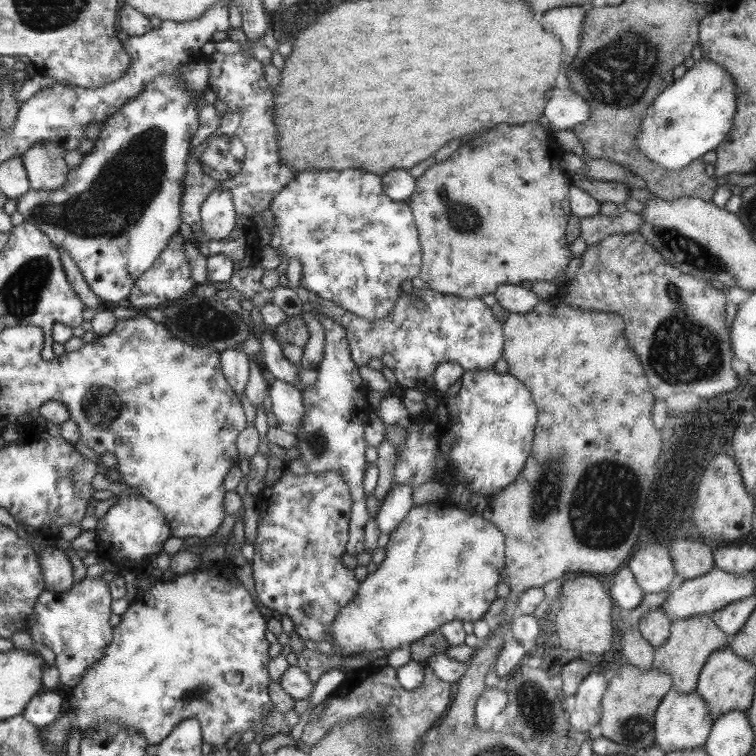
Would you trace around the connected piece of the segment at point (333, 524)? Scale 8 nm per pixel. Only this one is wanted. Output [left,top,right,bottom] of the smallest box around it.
[251,470,359,656]

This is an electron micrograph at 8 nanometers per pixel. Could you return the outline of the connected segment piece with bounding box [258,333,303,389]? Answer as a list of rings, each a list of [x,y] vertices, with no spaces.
[[[267,333],[259,339],[261,355],[258,362],[276,380],[287,382],[301,389],[303,386],[298,382],[299,366],[289,363],[281,353],[278,341],[271,333]]]

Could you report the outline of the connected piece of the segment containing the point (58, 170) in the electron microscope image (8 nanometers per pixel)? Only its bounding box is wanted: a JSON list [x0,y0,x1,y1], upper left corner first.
[25,142,69,191]

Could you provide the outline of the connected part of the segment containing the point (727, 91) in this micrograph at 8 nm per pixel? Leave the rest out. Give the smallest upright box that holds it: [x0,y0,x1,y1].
[637,58,735,170]

